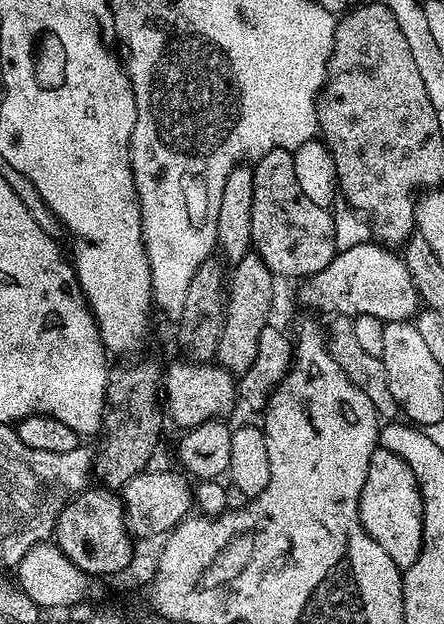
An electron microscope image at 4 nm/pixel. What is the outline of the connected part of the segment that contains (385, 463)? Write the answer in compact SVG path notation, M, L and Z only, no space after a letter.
M377 447L371 456L366 482L359 502L360 524L399 568L409 568L417 561L424 537L420 489L413 471L404 459Z

